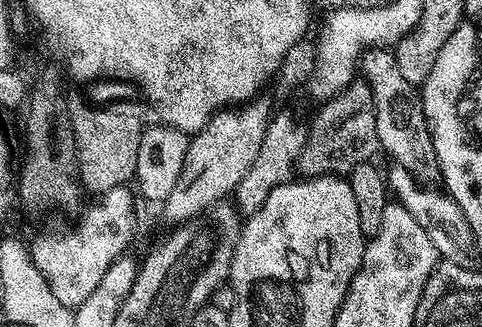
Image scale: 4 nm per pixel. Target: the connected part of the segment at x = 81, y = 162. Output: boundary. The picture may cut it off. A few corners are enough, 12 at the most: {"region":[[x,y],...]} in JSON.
{"region":[[69,93],[76,172],[103,196],[136,177],[146,133],[128,102]]}

